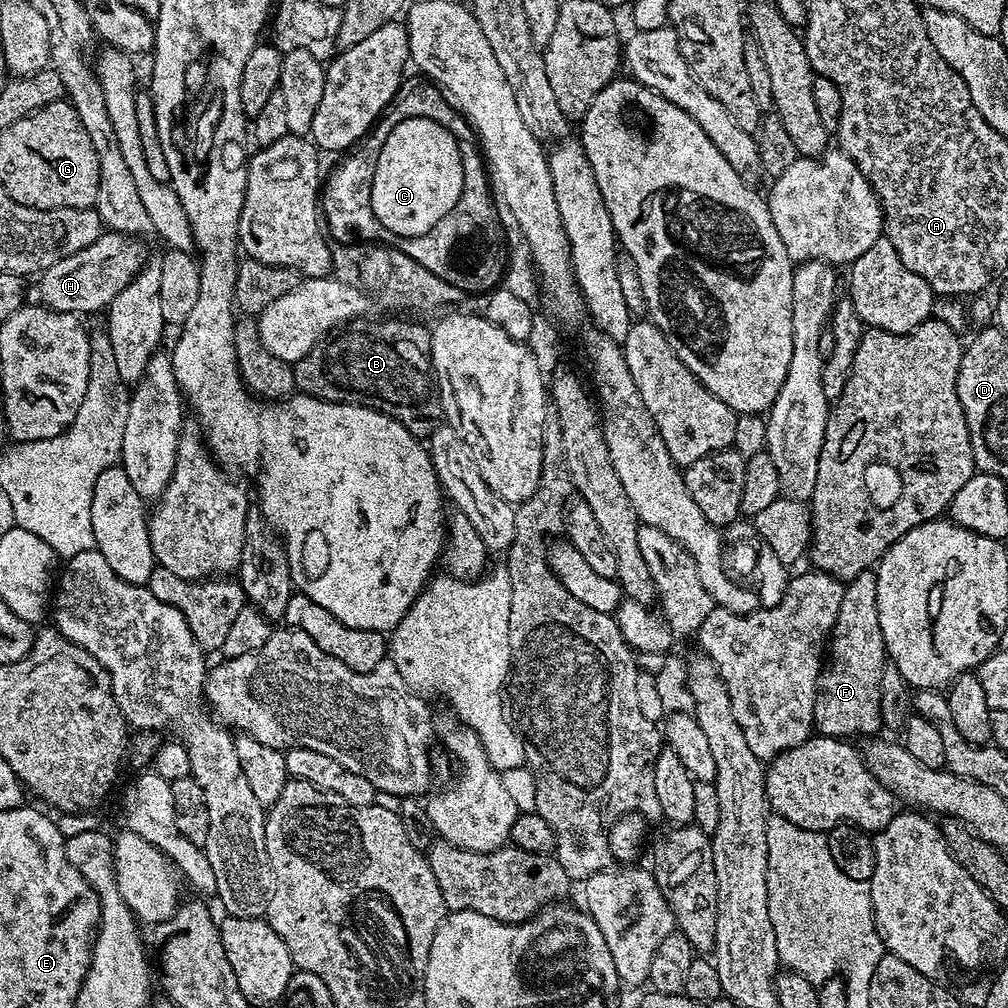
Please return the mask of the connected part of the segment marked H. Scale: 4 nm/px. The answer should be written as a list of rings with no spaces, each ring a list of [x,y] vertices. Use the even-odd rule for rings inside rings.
[[[105,231],[94,243],[86,246],[86,250],[78,250],[78,254],[70,254],[70,258],[62,258],[62,262],[54,262],[54,266],[39,273],[39,303],[56,312],[103,313],[142,268],[139,242],[120,232],[123,231]]]

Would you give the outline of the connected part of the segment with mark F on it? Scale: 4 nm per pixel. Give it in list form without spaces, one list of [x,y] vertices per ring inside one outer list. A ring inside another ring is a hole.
[[[869,570],[844,584],[842,606],[830,637],[830,659],[816,689],[814,728],[819,735],[872,738],[881,731],[880,695],[885,663],[882,622],[878,622],[878,582],[875,571]]]

